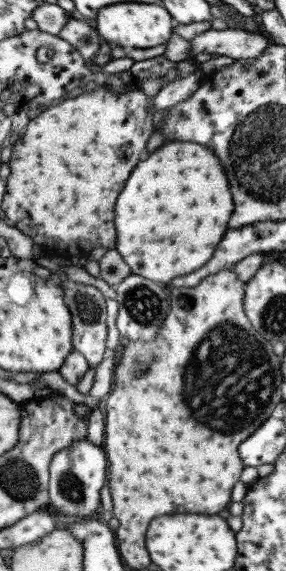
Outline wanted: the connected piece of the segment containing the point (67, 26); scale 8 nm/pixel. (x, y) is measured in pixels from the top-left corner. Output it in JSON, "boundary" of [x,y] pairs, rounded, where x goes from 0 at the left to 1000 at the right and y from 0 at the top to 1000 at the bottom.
{"boundary":[[[241,32],[196,61],[248,77],[301,105],[329,100],[353,74],[343,56],[308,35]]]}

